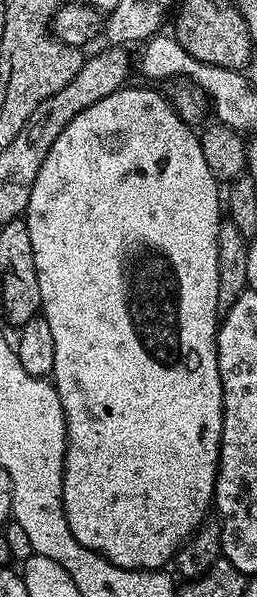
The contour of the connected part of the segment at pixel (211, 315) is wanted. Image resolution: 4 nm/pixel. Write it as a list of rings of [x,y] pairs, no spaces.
[[[123,87],[123,88],[120,88],[120,89],[117,89],[117,91],[116,91],[116,92],[115,92],[115,93],[113,93],[113,94],[112,94],[112,95],[104,95],[104,99],[100,99],[100,103],[92,103],[92,107],[84,107],[84,111],[80,111],[80,115],[76,115],[76,116],[75,116],[75,117],[74,117],[74,118],[73,118],[73,119],[72,119],[72,123],[68,123],[68,127],[64,127],[64,131],[60,131],[60,139],[56,139],[56,143],[52,143],[52,151],[48,151],[48,155],[47,155],[47,156],[46,156],[46,158],[45,158],[45,159],[44,159],[44,163],[43,163],[43,164],[42,164],[42,166],[41,166],[41,167],[40,167],[40,175],[36,175],[36,183],[35,183],[35,184],[34,184],[34,186],[33,186],[33,187],[32,187],[32,199],[28,199],[28,207],[27,207],[27,208],[26,208],[26,211],[25,211],[25,214],[24,214],[24,220],[25,220],[25,223],[26,223],[26,226],[27,226],[27,227],[28,227],[28,235],[29,235],[29,236],[30,236],[30,237],[31,237],[31,239],[32,239],[32,255],[33,255],[33,256],[34,256],[34,258],[35,258],[35,259],[36,259],[36,275],[37,275],[37,276],[38,276],[38,282],[39,282],[39,283],[40,283],[40,299],[41,299],[41,300],[42,300],[42,308],[41,308],[41,310],[40,310],[40,313],[41,313],[41,316],[44,316],[44,317],[46,317],[46,318],[47,318],[47,319],[48,319],[48,327],[52,327],[52,339],[53,339],[53,340],[54,340],[54,342],[55,342],[55,343],[56,343],[56,363],[55,363],[55,364],[54,364],[54,371],[53,371],[53,374],[52,374],[52,384],[53,384],[53,387],[54,387],[54,389],[55,389],[55,390],[56,390],[56,392],[57,392],[57,393],[58,393],[58,394],[59,394],[59,395],[60,395],[60,403],[61,403],[61,404],[62,404],[62,410],[63,410],[63,411],[64,411],[64,419],[65,419],[65,420],[66,420],[66,458],[65,458],[65,459],[64,459],[64,471],[63,471],[63,472],[62,472],[62,506],[63,506],[63,507],[64,507],[64,515],[65,515],[65,516],[66,516],[66,518],[67,518],[67,519],[68,519],[68,527],[69,527],[69,528],[70,528],[70,530],[71,530],[71,531],[72,531],[72,535],[76,535],[76,543],[80,543],[80,544],[81,544],[81,545],[83,545],[83,546],[84,546],[84,547],[88,547],[88,548],[89,548],[89,549],[91,549],[91,550],[92,550],[92,551],[96,551],[96,552],[97,552],[97,553],[100,553],[100,554],[102,554],[102,556],[104,556],[104,557],[107,557],[107,559],[109,559],[109,560],[110,560],[110,561],[111,561],[111,562],[112,562],[112,563],[113,563],[113,564],[114,564],[114,565],[119,565],[119,566],[120,566],[120,567],[124,567],[124,568],[125,568],[125,569],[145,569],[145,570],[147,570],[147,571],[158,571],[158,570],[161,570],[161,569],[162,569],[162,568],[163,568],[163,567],[166,567],[166,566],[169,566],[169,565],[170,565],[170,564],[171,564],[171,562],[173,562],[173,559],[174,559],[174,555],[175,555],[175,553],[177,553],[177,552],[178,552],[178,550],[179,550],[179,549],[181,549],[181,548],[182,548],[182,546],[183,546],[183,545],[185,545],[185,544],[186,544],[186,542],[187,542],[187,541],[189,541],[189,540],[190,540],[190,538],[191,538],[191,537],[193,537],[193,536],[194,536],[194,534],[195,534],[195,533],[197,533],[197,532],[198,532],[198,526],[199,526],[199,525],[201,525],[201,524],[202,524],[202,522],[203,522],[203,521],[205,521],[205,520],[207,520],[207,517],[208,517],[208,514],[209,514],[209,513],[206,513],[206,512],[208,512],[208,511],[209,511],[209,512],[211,512],[211,509],[212,509],[212,502],[213,502],[213,500],[214,500],[214,484],[215,484],[215,483],[216,483],[216,479],[217,479],[217,478],[218,478],[218,456],[219,456],[219,455],[220,455],[220,447],[221,447],[221,446],[222,446],[222,384],[221,384],[221,383],[220,383],[220,371],[219,371],[219,370],[218,370],[218,327],[219,327],[219,324],[220,324],[220,312],[219,312],[219,309],[218,309],[218,307],[217,307],[217,231],[218,231],[218,229],[219,229],[219,228],[220,228],[220,227],[221,227],[221,225],[222,225],[222,223],[223,223],[223,220],[224,220],[224,205],[223,205],[223,202],[222,202],[222,201],[221,201],[221,200],[220,200],[220,193],[219,193],[219,197],[218,197],[218,185],[220,185],[220,181],[219,181],[219,178],[217,178],[217,177],[215,177],[215,176],[214,176],[214,172],[213,172],[213,171],[211,171],[211,170],[210,170],[210,168],[209,168],[209,167],[208,167],[208,163],[207,163],[207,161],[205,161],[205,159],[204,159],[204,151],[203,151],[203,150],[202,150],[202,142],[201,142],[201,140],[200,140],[200,137],[199,137],[199,134],[198,134],[198,133],[197,133],[197,132],[195,132],[195,133],[193,133],[193,131],[195,131],[195,130],[194,130],[194,129],[193,129],[193,128],[191,128],[191,126],[190,126],[190,125],[189,125],[189,124],[187,124],[187,123],[186,123],[186,122],[184,122],[184,121],[182,121],[182,120],[181,120],[181,118],[180,118],[180,117],[179,117],[179,116],[178,116],[178,112],[177,112],[177,110],[176,110],[176,109],[175,109],[175,108],[174,108],[174,106],[173,106],[173,104],[171,104],[171,102],[170,102],[170,101],[169,101],[169,100],[167,100],[167,98],[166,98],[166,101],[165,101],[165,99],[164,99],[164,98],[162,98],[162,97],[161,97],[161,95],[160,95],[160,94],[158,94],[158,93],[157,93],[157,91],[156,91],[156,90],[154,90],[154,89],[130,89],[130,88],[131,88],[131,87]]]

